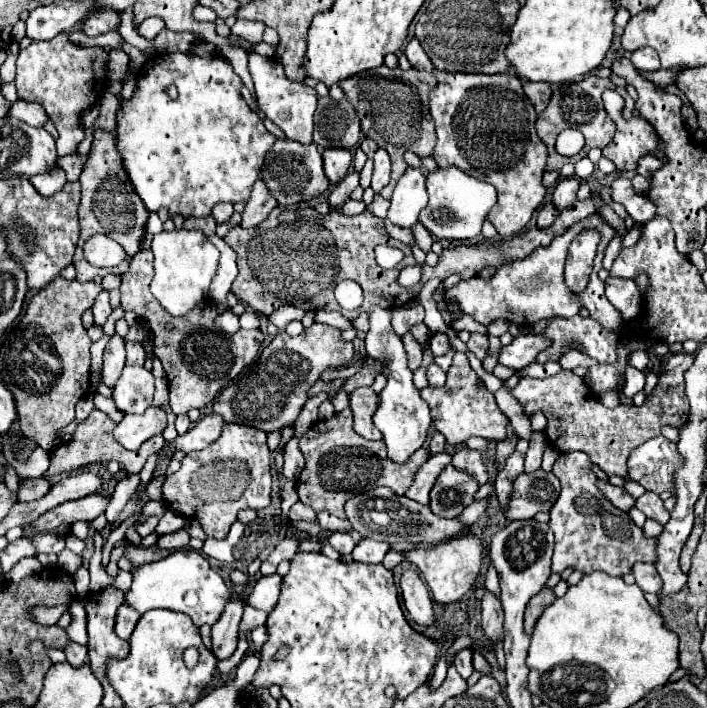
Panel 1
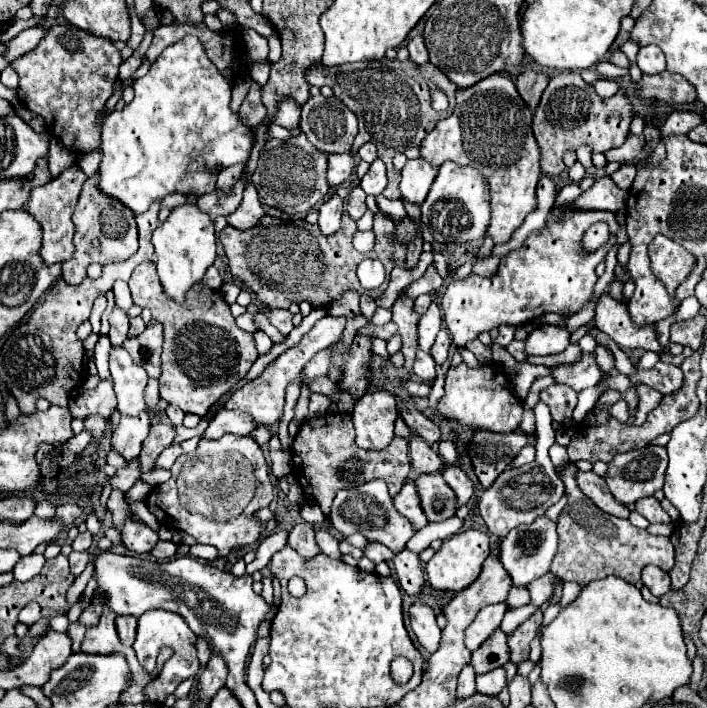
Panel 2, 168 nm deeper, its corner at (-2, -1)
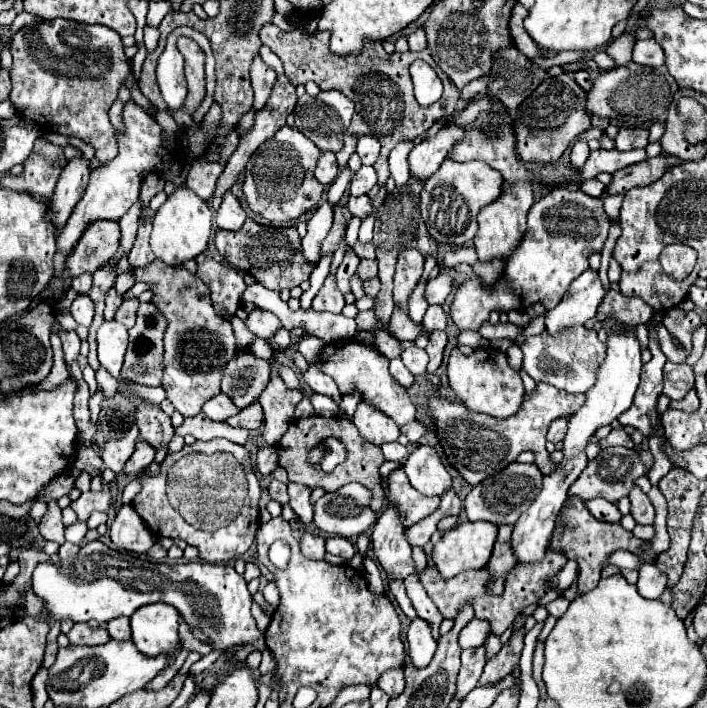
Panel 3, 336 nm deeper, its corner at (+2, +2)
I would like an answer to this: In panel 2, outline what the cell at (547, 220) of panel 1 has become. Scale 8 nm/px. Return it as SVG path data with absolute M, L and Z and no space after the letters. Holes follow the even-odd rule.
M567 184L567 186L563 186L563 188L559 190L555 204L567 204L567 202L573 202L573 200L577 200L577 198L581 196L581 192L583 192L583 190L581 190L577 184Z

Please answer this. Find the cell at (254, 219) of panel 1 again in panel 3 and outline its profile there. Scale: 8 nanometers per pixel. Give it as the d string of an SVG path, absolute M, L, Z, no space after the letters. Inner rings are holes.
M227 191L223 197L223 203L217 211L217 217L215 217L217 227L227 229L227 231L237 231L243 227L245 219L247 219L245 207L241 205L241 201L231 191Z

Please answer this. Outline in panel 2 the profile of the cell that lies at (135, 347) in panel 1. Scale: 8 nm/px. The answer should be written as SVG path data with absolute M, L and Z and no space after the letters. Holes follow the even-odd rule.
M151 318L143 334L123 342L133 362L143 366L149 378L161 376L161 344L163 344L163 326L155 318Z

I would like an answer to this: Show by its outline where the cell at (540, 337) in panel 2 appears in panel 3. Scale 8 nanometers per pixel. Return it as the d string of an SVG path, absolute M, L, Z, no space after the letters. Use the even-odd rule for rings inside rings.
M587 269L569 285L569 291L559 305L545 313L545 331L549 335L557 335L573 325L583 325L587 319L595 317L603 295L605 289L597 271Z

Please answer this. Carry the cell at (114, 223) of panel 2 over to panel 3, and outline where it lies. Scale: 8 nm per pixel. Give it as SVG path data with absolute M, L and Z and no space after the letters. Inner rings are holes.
M93 221L65 261L69 277L77 277L85 271L95 273L99 265L107 263L117 253L119 239L121 227L117 221Z

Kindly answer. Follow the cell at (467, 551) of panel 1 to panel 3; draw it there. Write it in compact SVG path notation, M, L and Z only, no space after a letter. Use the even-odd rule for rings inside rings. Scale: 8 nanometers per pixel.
M459 523L457 527L441 535L431 555L433 565L445 579L451 579L461 571L483 569L483 565L489 561L495 535L497 525L493 523Z

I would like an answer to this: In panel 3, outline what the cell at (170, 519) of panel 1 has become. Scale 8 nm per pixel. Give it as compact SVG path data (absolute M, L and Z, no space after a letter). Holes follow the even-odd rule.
M121 505L113 523L109 537L113 545L121 551L147 553L155 545L153 531L141 521L137 511L131 505Z

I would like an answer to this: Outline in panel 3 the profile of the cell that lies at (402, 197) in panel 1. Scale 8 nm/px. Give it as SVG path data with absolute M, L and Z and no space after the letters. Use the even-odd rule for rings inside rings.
M447 127L447 129L441 129L431 139L417 143L407 157L411 179L417 179L423 183L429 175L433 175L443 163L443 159L447 157L447 151L461 137L463 137L461 127Z

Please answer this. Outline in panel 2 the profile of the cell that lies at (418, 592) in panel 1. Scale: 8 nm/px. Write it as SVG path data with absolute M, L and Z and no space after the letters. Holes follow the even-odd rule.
M419 600L411 606L411 630L417 636L417 642L433 654L439 648L439 638L441 638L441 628L435 622L435 614L429 606L421 604Z

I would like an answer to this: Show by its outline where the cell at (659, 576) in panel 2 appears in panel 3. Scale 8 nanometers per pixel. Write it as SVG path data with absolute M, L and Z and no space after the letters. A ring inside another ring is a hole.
M643 563L639 569L639 581L637 581L639 595L645 599L659 599L665 587L667 587L665 573L661 573L655 563Z

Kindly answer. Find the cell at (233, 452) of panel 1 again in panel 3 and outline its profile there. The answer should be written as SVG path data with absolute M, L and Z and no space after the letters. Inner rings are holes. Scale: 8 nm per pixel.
M227 439L195 441L179 453L169 453L161 465L159 477L141 477L143 489L133 499L133 509L157 537L179 537L199 549L199 557L207 563L227 563L241 557L255 543L259 529L259 479L249 451Z

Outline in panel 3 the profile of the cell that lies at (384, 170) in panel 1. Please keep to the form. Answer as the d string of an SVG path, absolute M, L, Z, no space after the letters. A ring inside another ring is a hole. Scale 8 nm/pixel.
M361 167L355 175L353 175L353 179L351 179L351 183L349 183L349 193L353 193L353 195L365 195L371 187L375 187L377 185L377 173L375 173L375 169L373 167Z

